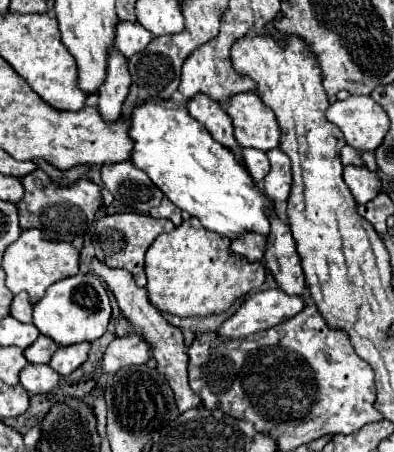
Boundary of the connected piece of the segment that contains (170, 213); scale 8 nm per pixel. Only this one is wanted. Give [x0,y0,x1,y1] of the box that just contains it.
[150,197,182,225]

